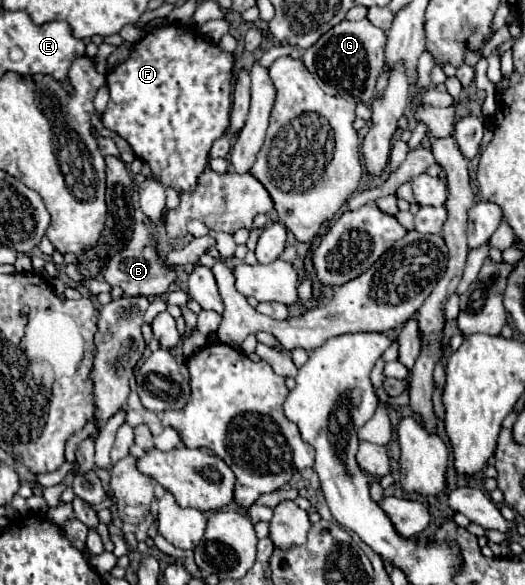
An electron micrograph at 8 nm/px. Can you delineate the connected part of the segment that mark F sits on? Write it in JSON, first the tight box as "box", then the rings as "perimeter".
{"box":[103,23,235,193],"perimeter":[[[167,23],[149,31],[135,43],[127,61],[115,65],[105,77],[111,99],[103,113],[103,125],[119,133],[135,151],[135,157],[149,163],[153,179],[163,187],[173,187],[177,193],[193,193],[201,173],[207,169],[211,143],[225,135],[231,113],[231,79],[235,55],[207,41],[197,31]]]}

